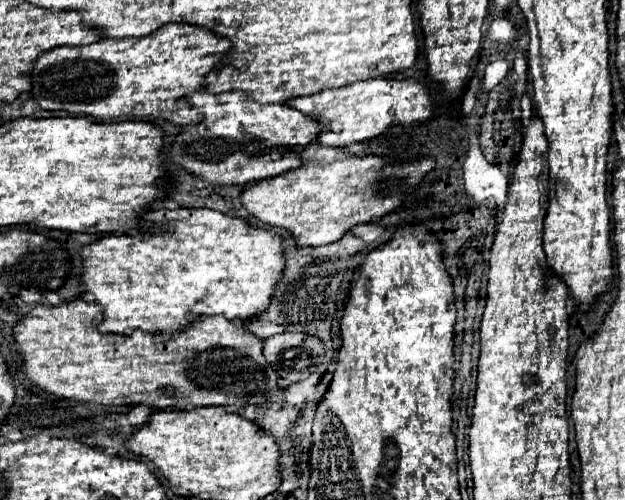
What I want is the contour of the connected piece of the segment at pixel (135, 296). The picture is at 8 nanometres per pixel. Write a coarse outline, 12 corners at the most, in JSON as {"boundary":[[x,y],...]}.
{"boundary":[[210,208],[82,248],[100,332],[252,318],[282,238]]}

